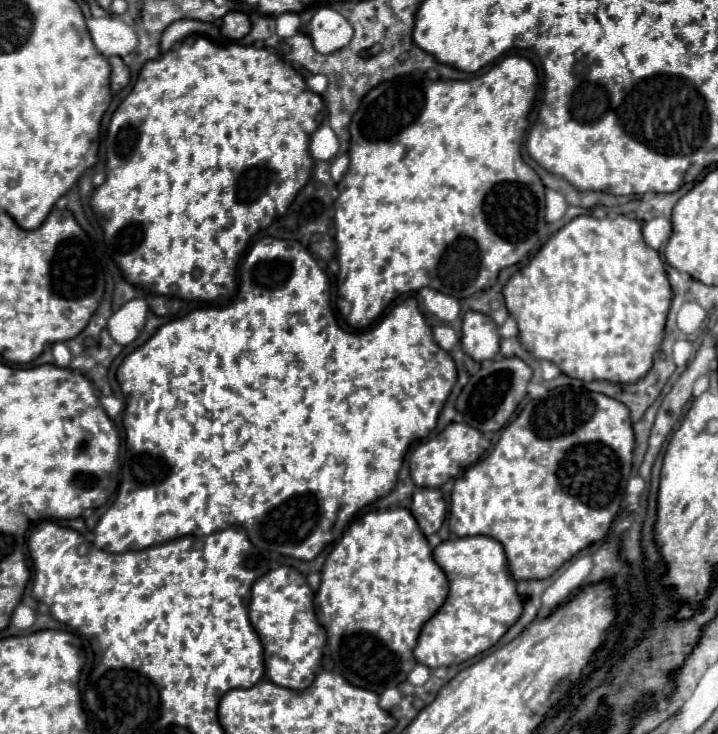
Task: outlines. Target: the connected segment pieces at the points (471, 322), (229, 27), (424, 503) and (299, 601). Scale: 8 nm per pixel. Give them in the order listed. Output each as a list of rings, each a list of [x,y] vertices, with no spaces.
[[[466,312],[462,326],[462,350],[476,362],[492,360],[500,350],[498,326],[494,320],[480,312]]]
[[[228,12],[228,14],[222,18],[220,32],[222,32],[224,38],[240,40],[240,38],[244,38],[244,36],[250,32],[250,20],[248,20],[248,16],[242,14],[242,12]]]
[[[418,488],[412,496],[410,512],[416,518],[424,536],[436,534],[446,516],[446,504],[444,504],[440,490],[438,488]]]
[[[286,566],[260,576],[252,584],[252,602],[248,616],[264,646],[266,676],[284,688],[308,688],[314,682],[320,666],[326,632],[316,620],[314,592],[306,584],[306,578],[300,578],[298,572]]]

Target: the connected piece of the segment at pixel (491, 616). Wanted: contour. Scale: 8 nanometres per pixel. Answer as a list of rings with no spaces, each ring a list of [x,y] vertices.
[[[490,536],[446,540],[434,548],[432,556],[444,570],[450,592],[438,612],[422,626],[414,656],[420,664],[438,668],[456,660],[470,660],[492,648],[520,618],[522,600],[516,592],[516,580],[508,570],[504,548]]]

